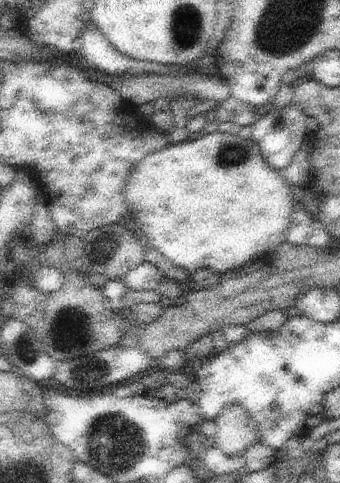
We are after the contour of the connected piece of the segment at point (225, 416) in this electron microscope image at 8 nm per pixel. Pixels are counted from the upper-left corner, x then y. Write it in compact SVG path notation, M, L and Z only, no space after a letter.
M240 405L226 406L215 422L217 432L213 446L230 457L244 455L250 446L260 442L260 428L256 420Z

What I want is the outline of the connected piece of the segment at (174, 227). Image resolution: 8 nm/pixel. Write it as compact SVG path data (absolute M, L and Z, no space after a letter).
M215 131L205 136L187 139L184 142L176 142L176 144L168 144L164 150L160 150L150 156L146 156L142 162L136 164L134 172L126 183L124 190L124 200L128 206L128 212L134 216L133 220L140 228L140 234L147 246L154 247L166 260L172 262L193 275L200 269L210 268L218 274L223 275L225 272L236 270L243 267L244 264L252 262L256 259L263 258L268 252L278 248L284 240L287 240L288 226L292 222L292 214L294 214L295 205L299 200L292 196L290 190L291 184L280 173L270 166L264 156L261 156L261 148L254 139L244 139L227 131Z

